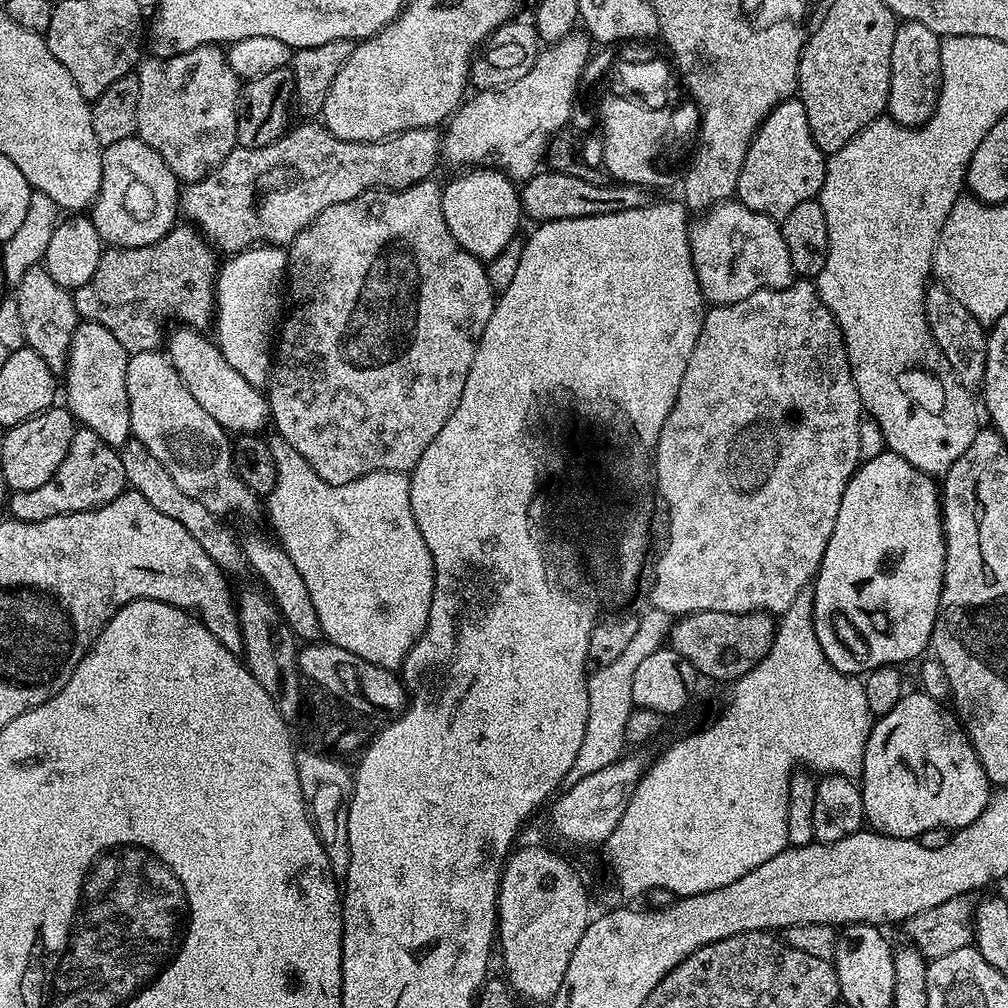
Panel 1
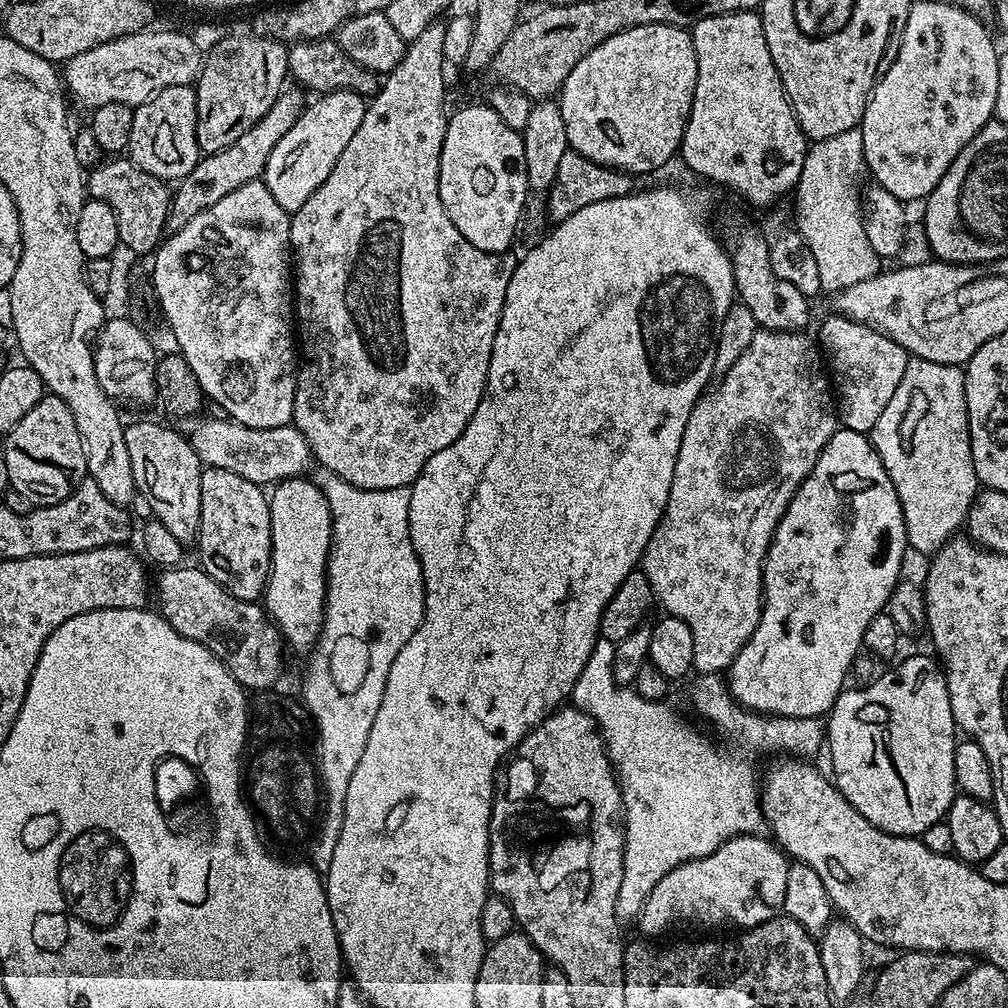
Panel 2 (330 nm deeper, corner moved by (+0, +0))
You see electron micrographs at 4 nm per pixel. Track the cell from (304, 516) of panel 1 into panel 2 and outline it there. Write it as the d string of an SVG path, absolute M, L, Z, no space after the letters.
M317 467L315 471L314 483L318 486L318 490L322 490L332 515L332 549L328 552L328 593L324 599L324 627L321 628L320 637L316 639L315 645L307 657L309 660L308 669L304 672L304 704L308 707L309 714L316 716L316 752L314 751L314 756L318 761L322 796L326 801L326 811L323 813L322 823L319 825L318 835L315 837L317 840L316 845L312 848L310 863L317 872L327 874L330 870L330 862L334 862L334 849L338 847L338 834L342 834L346 790L350 786L350 777L354 774L354 770L358 770L358 761L362 758L366 738L370 738L370 726L374 726L374 714L378 714L378 706L382 706L382 694L386 690L386 674L390 674L390 662L394 662L394 658L398 658L398 650L402 650L402 646L406 646L406 642L410 642L410 634L414 634L414 630L418 630L418 626L424 621L424 579L422 578L422 566L418 562L418 554L414 550L410 538L408 511L410 510L411 487L395 488L394 490L362 490L358 486L350 486L350 482L338 478L338 474L334 474L330 470Z

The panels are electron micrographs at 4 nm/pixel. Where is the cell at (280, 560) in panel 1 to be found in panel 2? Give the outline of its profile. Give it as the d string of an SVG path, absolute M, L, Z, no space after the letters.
M205 467L202 471L202 514L198 522L198 534L194 548L200 551L199 567L203 568L214 582L218 582L234 598L259 601L268 584L272 569L272 531L270 530L269 497L261 485L247 481L230 470Z

